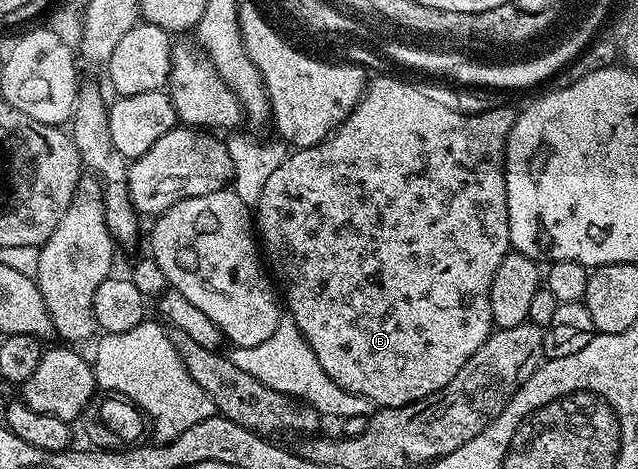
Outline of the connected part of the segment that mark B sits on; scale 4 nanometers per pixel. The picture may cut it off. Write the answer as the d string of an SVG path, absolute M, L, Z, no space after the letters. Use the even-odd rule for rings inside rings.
M372 78L363 93L363 98L359 100L359 104L353 108L349 113L349 117L341 126L336 127L332 134L321 140L317 145L292 150L287 159L281 161L279 168L268 178L265 189L261 192L261 201L257 208L257 235L261 240L262 254L269 264L270 274L273 276L274 282L285 300L286 310L287 307L291 310L288 311L289 318L297 325L297 329L301 329L305 341L309 341L317 361L321 361L321 369L325 369L325 373L329 373L329 377L333 381L337 381L337 385L341 385L341 389L365 397L370 403L375 404L376 408L404 407L410 403L421 401L441 389L445 389L445 385L449 385L449 381L453 381L453 377L457 377L457 373L461 370L461 365L465 365L465 361L469 361L469 357L473 357L473 353L477 353L477 349L481 349L481 345L485 345L485 341L490 337L493 330L491 310L489 309L489 291L493 289L493 277L497 274L497 268L500 267L503 258L512 250L511 238L509 237L509 209L507 208L507 198L505 197L503 162L505 161L505 149L507 148L507 134L513 129L516 114L516 108L498 105L487 112L477 113L476 115L463 115L454 106L449 105L449 107L446 107L445 104L438 103L433 96L426 95L421 88L414 87L413 84L406 83L403 79Z

